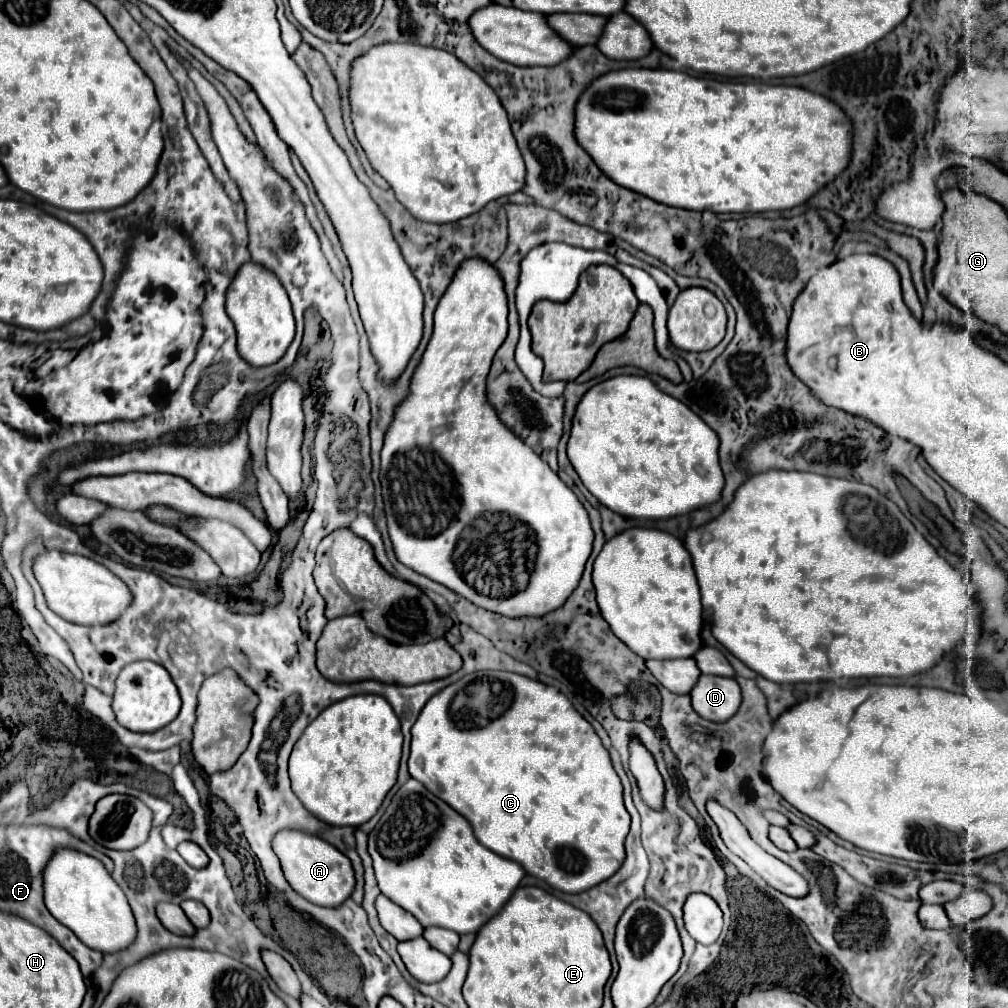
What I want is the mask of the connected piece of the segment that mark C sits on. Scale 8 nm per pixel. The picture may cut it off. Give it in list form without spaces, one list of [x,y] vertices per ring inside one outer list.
[[[477,671],[471,673],[457,683],[445,687],[437,695],[433,695],[423,711],[419,713],[415,725],[411,727],[411,755],[409,755],[409,773],[413,779],[421,781],[433,795],[443,799],[447,805],[451,805],[459,815],[463,815],[471,827],[475,837],[493,853],[499,853],[507,859],[519,861],[519,865],[549,883],[551,887],[565,891],[565,893],[581,893],[585,889],[591,889],[611,877],[625,861],[625,837],[629,833],[629,813],[623,805],[623,787],[621,779],[615,773],[609,753],[603,747],[601,739],[597,737],[595,729],[575,711],[571,701],[557,691],[555,687],[549,687],[545,683],[539,683],[535,679],[509,673],[509,671]]]

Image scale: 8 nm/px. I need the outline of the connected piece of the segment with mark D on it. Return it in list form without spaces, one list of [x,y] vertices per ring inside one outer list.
[[[701,675],[689,695],[693,709],[711,721],[727,721],[741,701],[741,689],[733,677]]]

